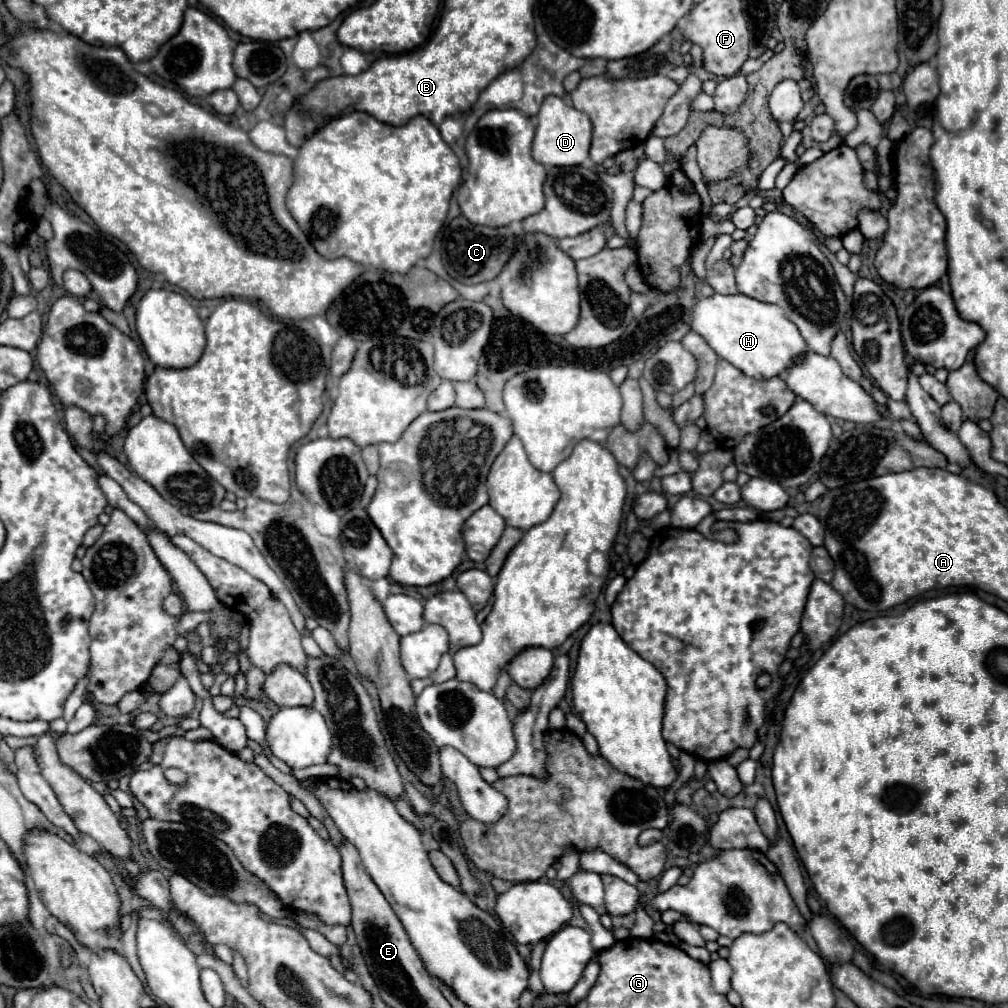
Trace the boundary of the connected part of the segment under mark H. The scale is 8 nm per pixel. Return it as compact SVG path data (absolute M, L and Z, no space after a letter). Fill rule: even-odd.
M715 294L711 298L701 298L693 308L691 330L701 334L723 360L757 380L781 376L799 356L809 350L807 342L799 334L797 326L785 316L783 308L777 304L759 302L745 294Z

